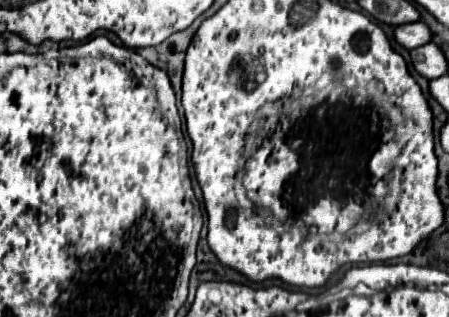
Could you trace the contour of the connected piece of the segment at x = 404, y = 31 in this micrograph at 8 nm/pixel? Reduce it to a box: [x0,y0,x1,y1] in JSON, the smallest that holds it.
[394,22,432,48]

